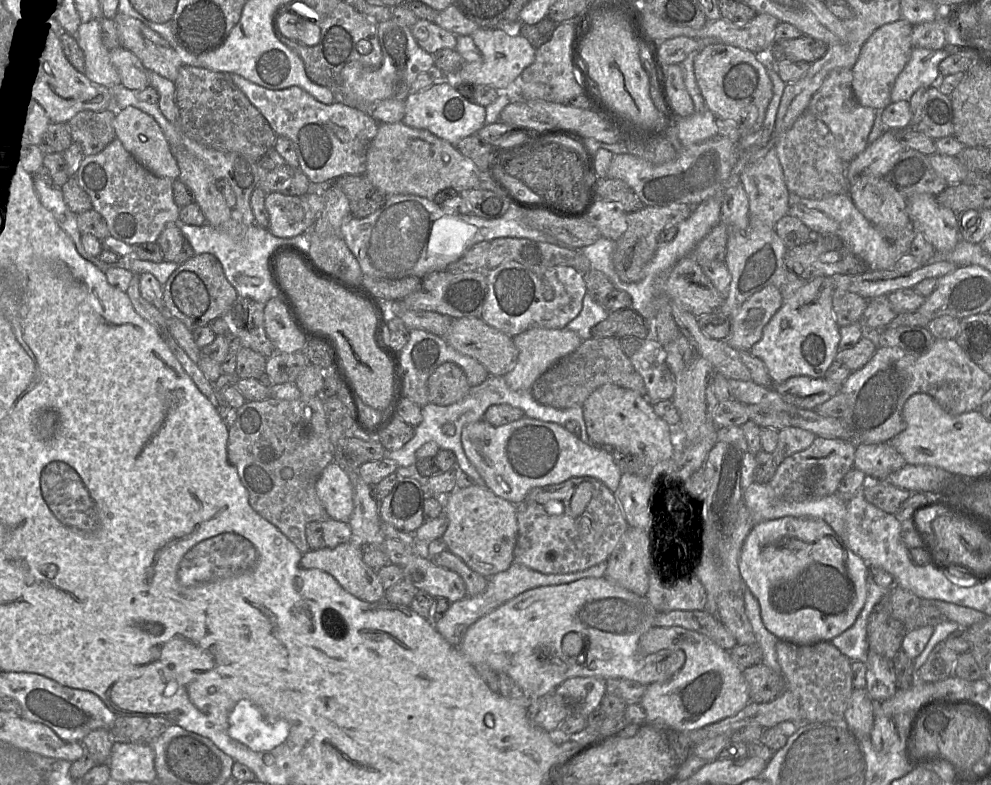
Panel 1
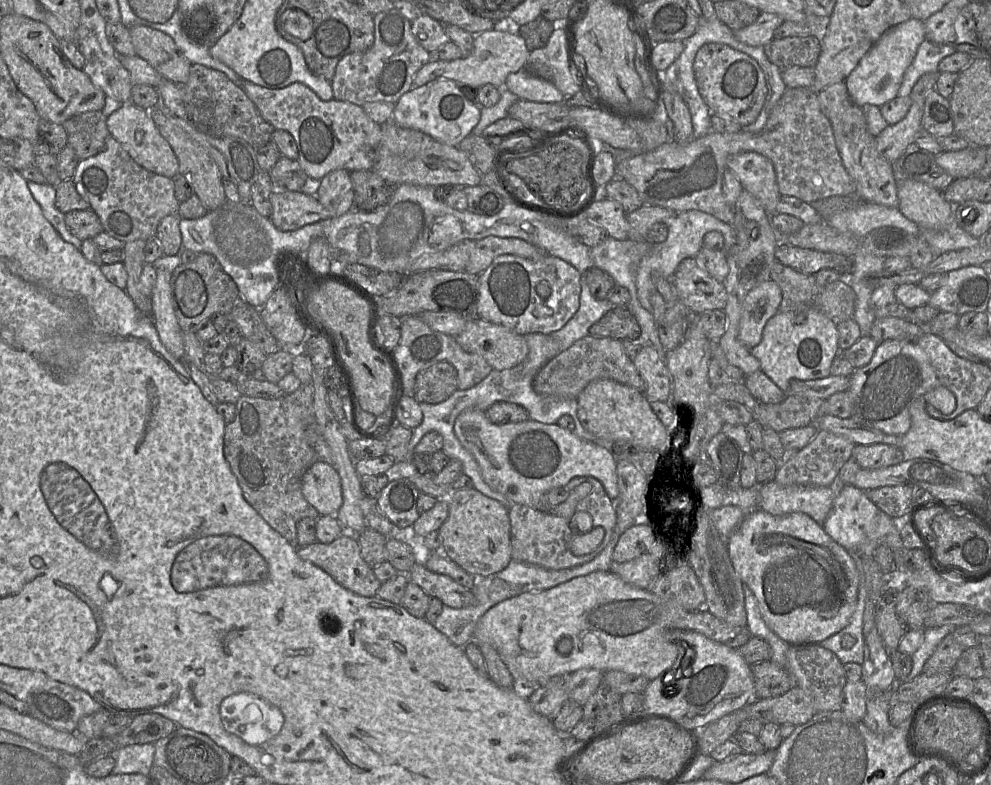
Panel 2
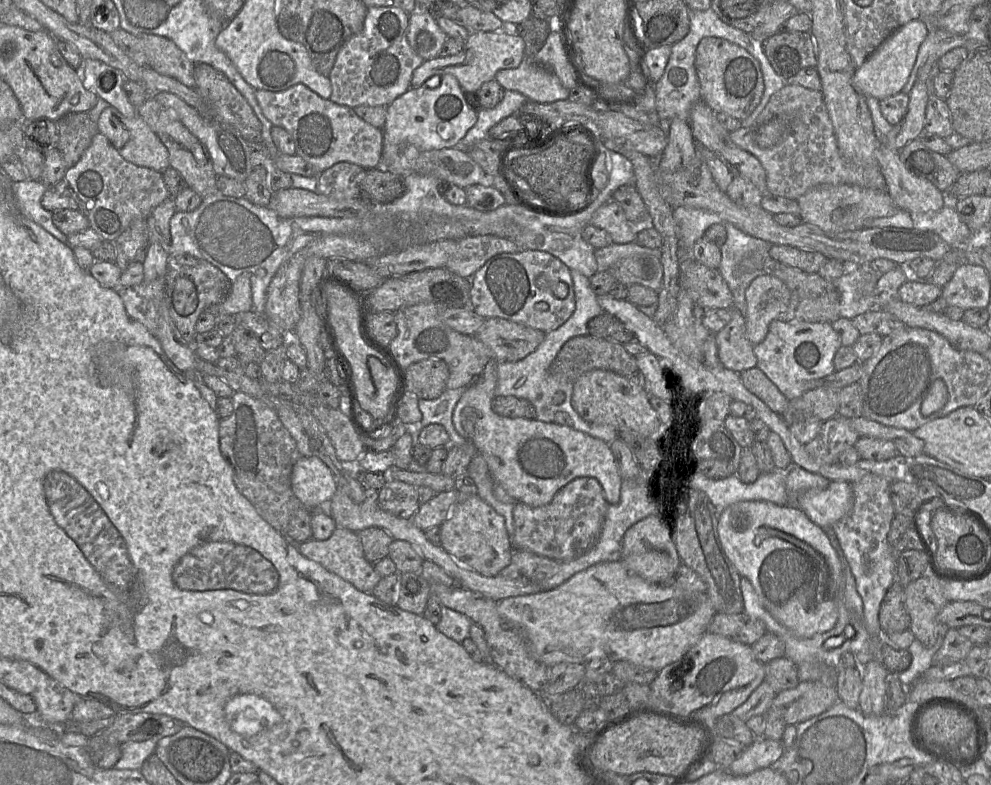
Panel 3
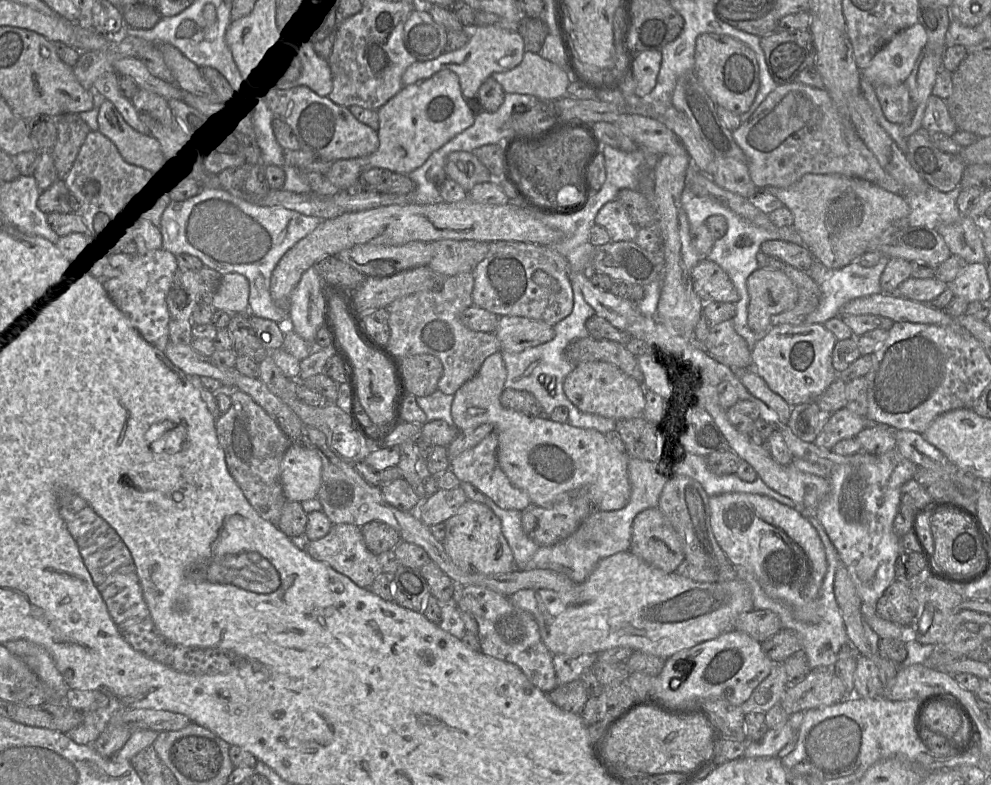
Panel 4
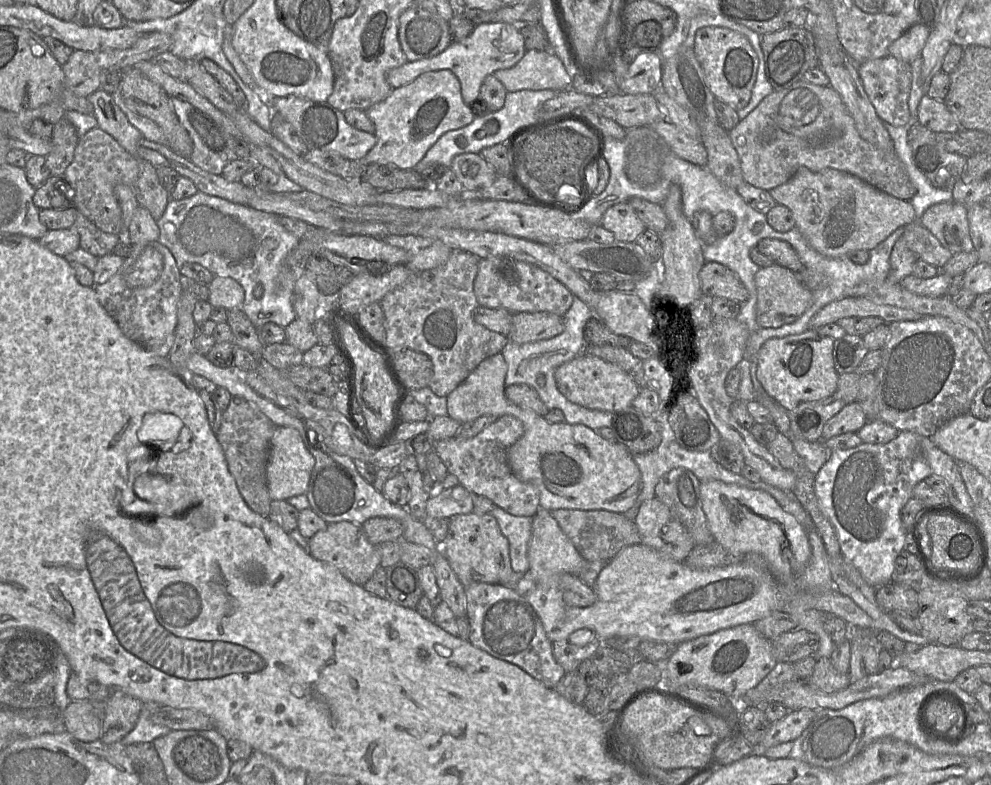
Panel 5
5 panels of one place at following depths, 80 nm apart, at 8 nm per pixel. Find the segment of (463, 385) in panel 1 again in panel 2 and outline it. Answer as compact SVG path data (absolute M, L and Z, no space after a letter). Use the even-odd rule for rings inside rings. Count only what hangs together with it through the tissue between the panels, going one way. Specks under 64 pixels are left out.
M436 362L416 375L414 397L419 403L443 402L456 390L458 390L457 371L449 362Z

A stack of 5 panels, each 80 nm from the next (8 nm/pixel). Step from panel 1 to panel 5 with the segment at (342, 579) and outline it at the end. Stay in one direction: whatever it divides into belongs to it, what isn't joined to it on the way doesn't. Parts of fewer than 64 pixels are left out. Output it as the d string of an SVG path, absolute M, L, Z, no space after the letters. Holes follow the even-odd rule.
M341 521L327 524L309 539L308 552L314 558L335 566L351 582L364 585L380 566L380 547L368 540L362 525Z

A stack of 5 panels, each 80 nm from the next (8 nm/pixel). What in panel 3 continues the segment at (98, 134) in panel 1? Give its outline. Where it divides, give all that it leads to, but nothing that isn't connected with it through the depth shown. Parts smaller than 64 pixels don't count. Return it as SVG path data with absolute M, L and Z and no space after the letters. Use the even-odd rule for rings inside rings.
M83 112L67 114L56 121L56 124L59 131L57 150L61 153L67 168L71 168L80 160L91 145L93 137L99 132L97 123L90 119L88 112Z

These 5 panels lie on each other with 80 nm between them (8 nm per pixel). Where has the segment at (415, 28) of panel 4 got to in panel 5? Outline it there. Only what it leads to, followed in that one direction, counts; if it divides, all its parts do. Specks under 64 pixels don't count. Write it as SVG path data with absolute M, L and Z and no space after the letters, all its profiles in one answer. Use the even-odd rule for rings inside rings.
M410 7L399 17L398 39L408 61L434 57L450 44L449 21L420 7Z

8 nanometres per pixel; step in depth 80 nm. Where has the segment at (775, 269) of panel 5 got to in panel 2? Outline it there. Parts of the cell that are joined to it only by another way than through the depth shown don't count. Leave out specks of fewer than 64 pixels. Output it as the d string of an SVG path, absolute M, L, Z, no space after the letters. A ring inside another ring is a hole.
M768 280L754 287L745 297L739 322L738 338L749 349L758 345L763 337L766 323L779 312L782 292L779 285Z

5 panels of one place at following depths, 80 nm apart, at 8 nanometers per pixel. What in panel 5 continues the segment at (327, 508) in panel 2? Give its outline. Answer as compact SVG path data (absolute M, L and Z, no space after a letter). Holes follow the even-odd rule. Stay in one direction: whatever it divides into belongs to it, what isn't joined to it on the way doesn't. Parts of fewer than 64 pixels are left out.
M275 427L270 441L266 466L267 486L272 500L287 500L305 494L315 458L305 446L300 433L293 427Z

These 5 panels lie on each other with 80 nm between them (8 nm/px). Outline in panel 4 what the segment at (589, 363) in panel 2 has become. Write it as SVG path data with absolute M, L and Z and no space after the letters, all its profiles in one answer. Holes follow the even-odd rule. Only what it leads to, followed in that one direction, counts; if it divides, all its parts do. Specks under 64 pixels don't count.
M591 336L574 339L565 348L564 356L573 365L592 361L611 363L639 383L644 383L637 357L618 342L598 340Z

